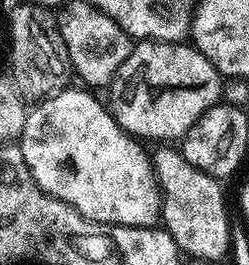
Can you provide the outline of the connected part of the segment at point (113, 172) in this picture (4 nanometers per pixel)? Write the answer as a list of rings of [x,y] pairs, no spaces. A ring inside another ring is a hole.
[[[71,90],[57,91],[38,100],[27,112],[25,129],[17,142],[21,153],[25,153],[25,165],[29,165],[33,181],[45,193],[65,201],[73,211],[93,223],[117,227],[156,226],[161,219],[161,196],[150,156],[143,152],[144,144],[123,131],[115,116],[91,96],[94,94],[90,90]]]

